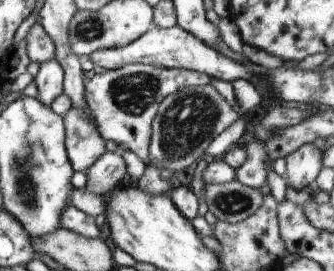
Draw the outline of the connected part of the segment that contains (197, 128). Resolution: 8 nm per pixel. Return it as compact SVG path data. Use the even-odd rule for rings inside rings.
M211 84L184 88L166 96L160 102L159 113L152 122L152 139L149 147L152 165L146 167L141 180L135 184L136 187L145 194L169 195L175 183L161 178L162 169L176 171L178 176L182 177L196 163L206 160L207 148L213 140L240 117Z

